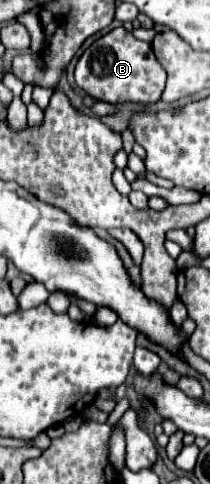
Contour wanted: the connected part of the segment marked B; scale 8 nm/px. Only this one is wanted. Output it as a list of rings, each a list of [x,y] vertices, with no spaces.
[[[123,26],[95,40],[75,64],[75,82],[85,94],[103,102],[157,102],[165,88],[167,72],[155,60],[151,44],[137,40]]]

